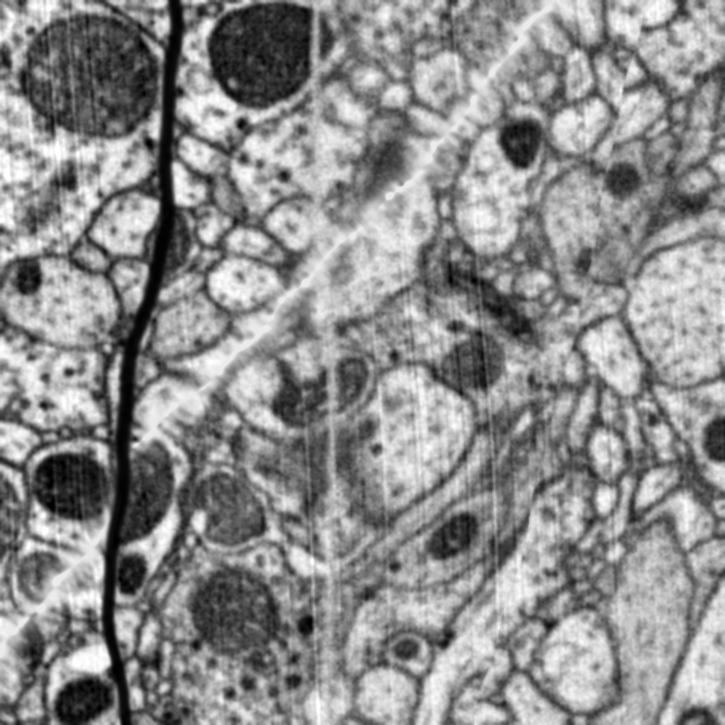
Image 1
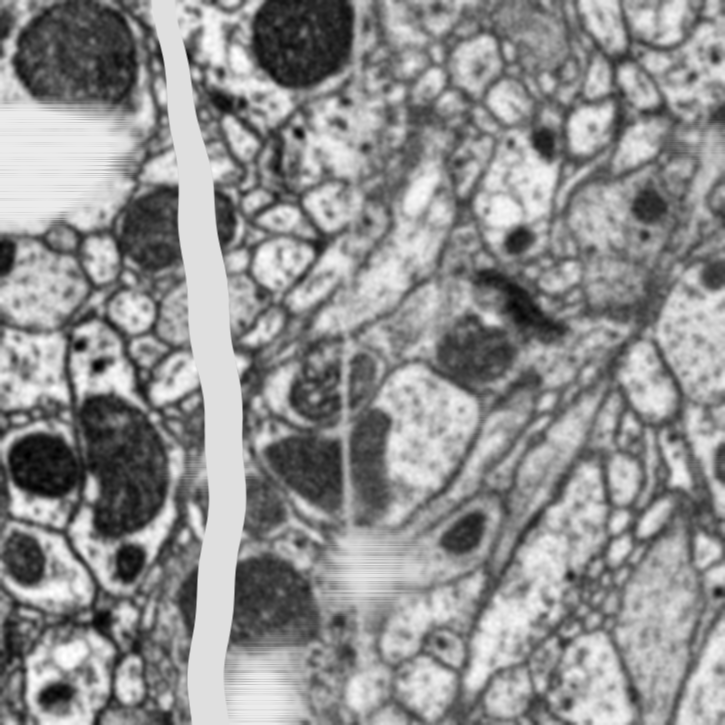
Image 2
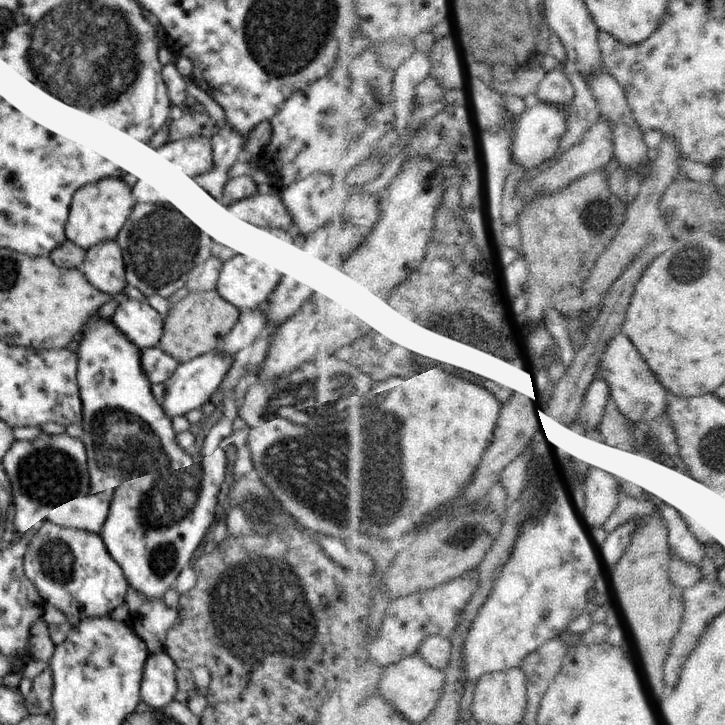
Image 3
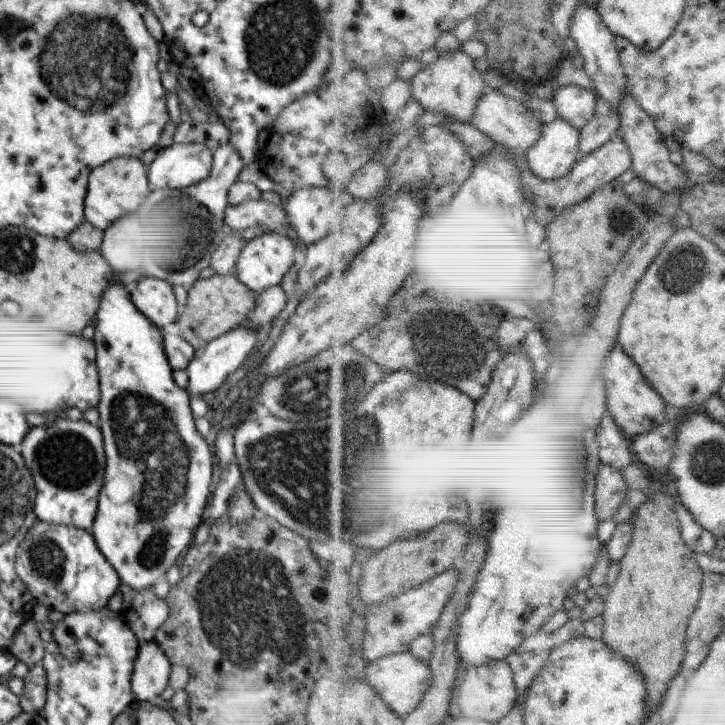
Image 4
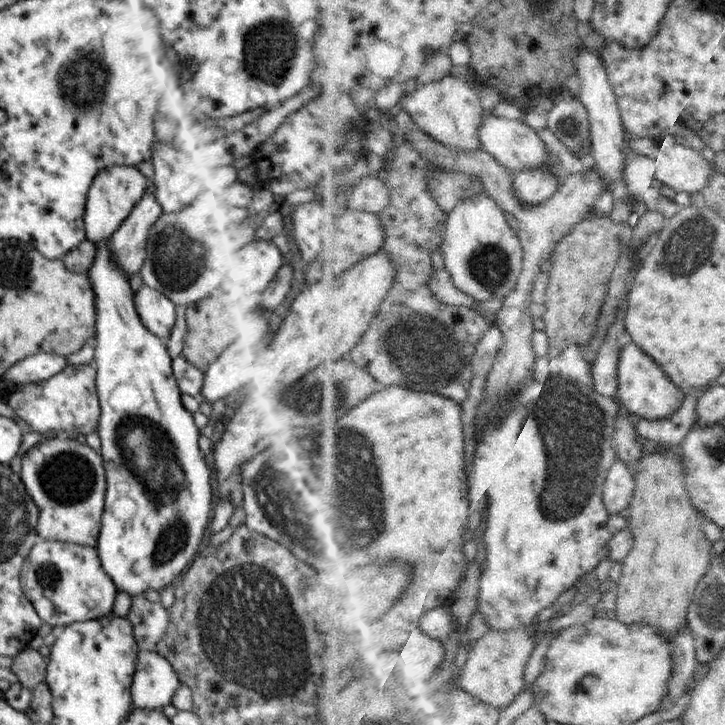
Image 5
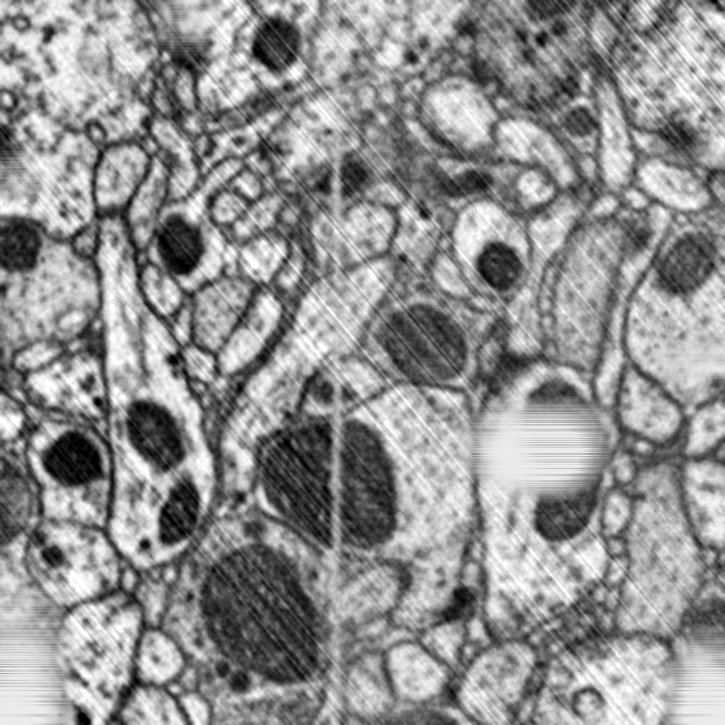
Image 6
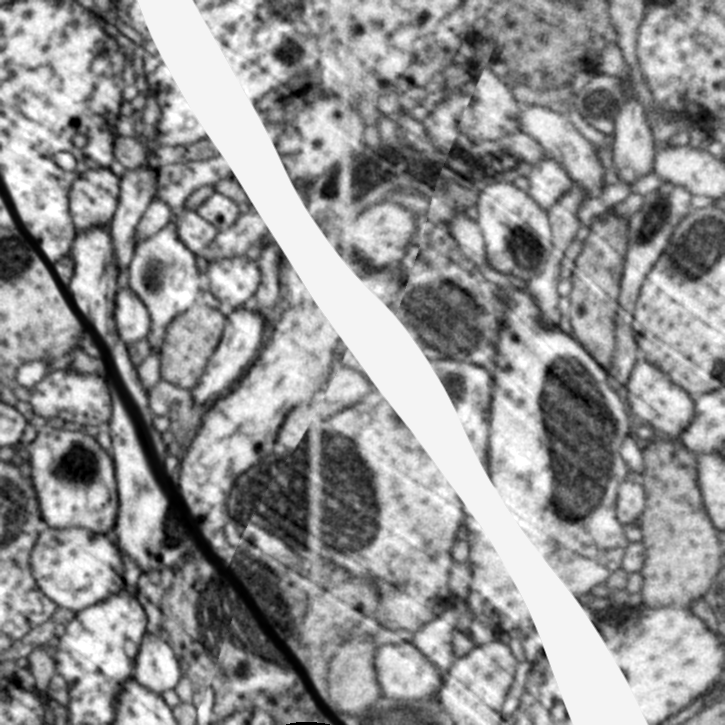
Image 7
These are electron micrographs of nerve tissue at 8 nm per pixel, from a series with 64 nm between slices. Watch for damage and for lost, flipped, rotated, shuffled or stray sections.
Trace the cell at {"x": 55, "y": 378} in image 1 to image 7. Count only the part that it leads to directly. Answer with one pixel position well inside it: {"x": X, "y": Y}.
{"x": 80, "y": 399}

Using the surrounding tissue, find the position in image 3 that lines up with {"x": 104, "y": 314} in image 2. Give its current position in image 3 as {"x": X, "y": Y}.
{"x": 112, "y": 330}

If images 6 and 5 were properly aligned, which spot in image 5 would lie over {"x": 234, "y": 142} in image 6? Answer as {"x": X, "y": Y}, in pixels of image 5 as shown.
{"x": 224, "y": 150}

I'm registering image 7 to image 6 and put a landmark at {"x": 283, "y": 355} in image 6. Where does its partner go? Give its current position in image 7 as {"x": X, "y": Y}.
{"x": 252, "y": 385}

